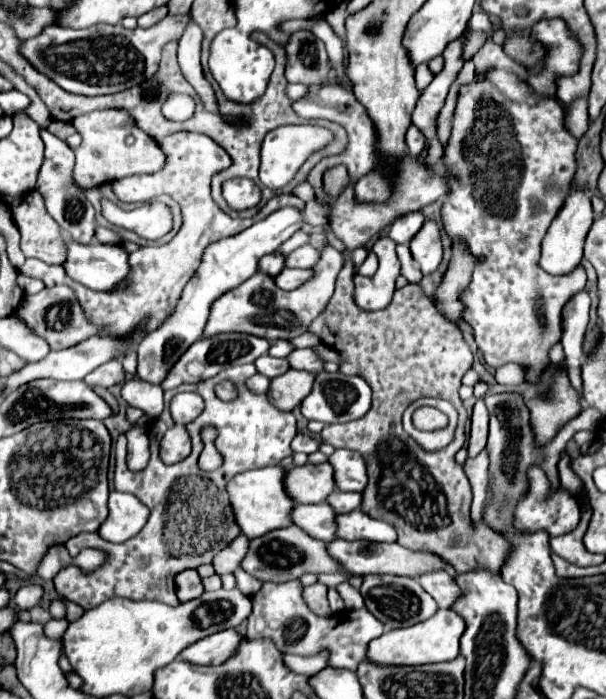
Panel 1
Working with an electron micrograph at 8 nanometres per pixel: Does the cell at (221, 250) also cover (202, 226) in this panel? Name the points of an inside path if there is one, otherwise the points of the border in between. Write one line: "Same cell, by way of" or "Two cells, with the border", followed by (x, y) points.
Two cells, with the border (184, 290), (188, 281), (200, 268), (205, 250), (212, 243), (232, 235), (237, 235), (254, 225), (254, 223), (266, 219)

